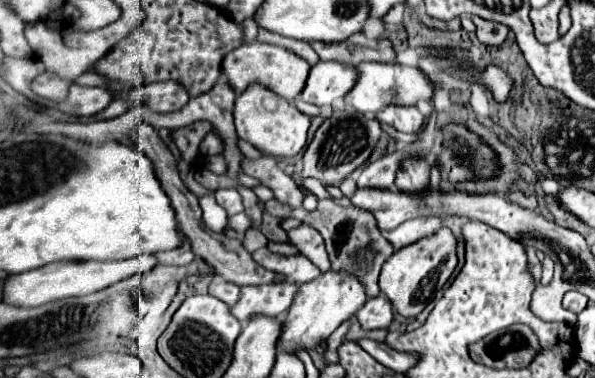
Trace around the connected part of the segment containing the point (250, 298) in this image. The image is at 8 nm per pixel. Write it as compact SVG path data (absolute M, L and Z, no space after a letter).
M275 282L265 286L245 286L241 288L241 298L231 308L231 314L245 326L253 316L281 318L283 312L291 306L297 286L293 282Z

